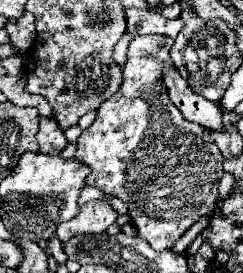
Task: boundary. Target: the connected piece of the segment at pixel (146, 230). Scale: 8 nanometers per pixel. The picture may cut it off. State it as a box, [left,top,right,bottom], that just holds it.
[76,36,224,250]

